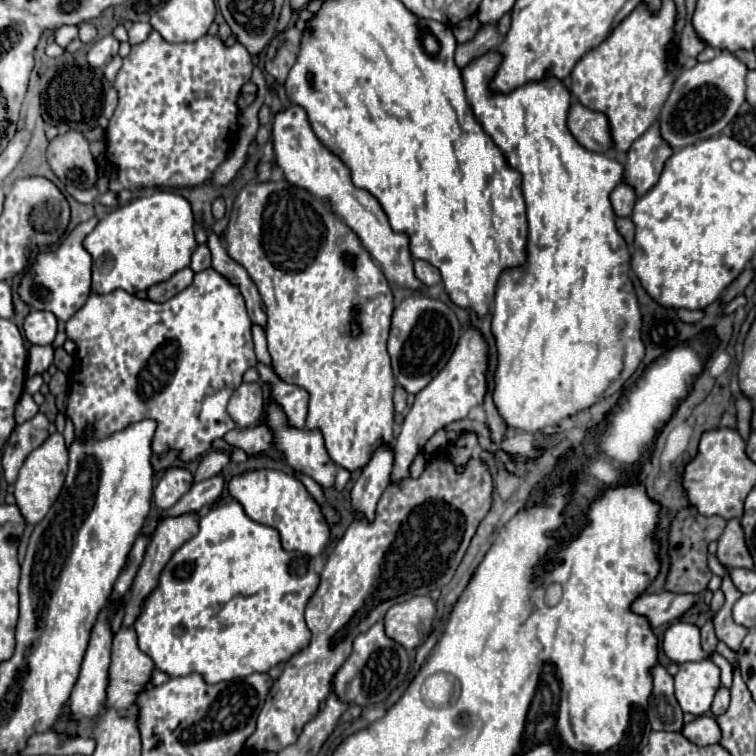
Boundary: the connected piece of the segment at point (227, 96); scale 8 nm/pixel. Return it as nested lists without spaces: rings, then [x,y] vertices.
[[[151,31],[145,41],[131,45],[131,53],[123,59],[123,67],[113,83],[119,103],[105,131],[105,157],[117,169],[117,179],[109,183],[109,189],[187,187],[207,183],[217,165],[225,161],[237,137],[237,97],[243,83],[251,79],[251,71],[253,63],[249,51],[241,43],[225,45],[219,35],[205,35],[193,43],[167,43],[157,31]]]

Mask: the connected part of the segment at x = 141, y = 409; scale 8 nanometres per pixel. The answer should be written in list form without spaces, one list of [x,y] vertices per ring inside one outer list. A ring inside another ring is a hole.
[[[213,267],[197,273],[195,279],[193,279],[193,283],[185,291],[177,293],[175,297],[171,297],[165,303],[155,303],[155,301],[149,301],[149,299],[139,299],[139,297],[135,297],[131,293],[125,293],[121,289],[117,289],[113,293],[107,293],[107,295],[91,293],[89,299],[87,299],[87,303],[67,321],[67,329],[65,329],[67,339],[71,339],[77,345],[75,365],[73,365],[71,373],[69,373],[69,405],[67,405],[67,417],[71,417],[71,421],[75,425],[75,433],[79,435],[83,431],[83,427],[93,425],[95,427],[95,437],[101,439],[107,433],[125,429],[127,425],[131,425],[135,421],[155,419],[157,421],[157,433],[155,433],[155,439],[153,439],[153,453],[159,455],[159,457],[163,457],[169,449],[179,449],[183,461],[195,461],[197,457],[201,457],[203,453],[207,453],[211,449],[213,439],[223,437],[227,431],[231,431],[235,427],[233,419],[227,413],[227,401],[233,395],[233,391],[241,385],[243,373],[249,367],[257,365],[255,351],[253,351],[251,325],[253,323],[251,323],[251,319],[247,315],[241,291],[227,277],[221,277],[221,273],[217,273]]]

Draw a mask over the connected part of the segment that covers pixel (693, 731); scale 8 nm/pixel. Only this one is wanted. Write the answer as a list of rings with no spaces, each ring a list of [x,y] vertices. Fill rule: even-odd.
[[[701,715],[699,719],[687,723],[683,727],[683,735],[695,745],[715,745],[721,741],[721,729],[715,717]]]

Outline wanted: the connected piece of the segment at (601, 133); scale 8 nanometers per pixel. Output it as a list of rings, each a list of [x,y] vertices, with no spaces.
[[[573,103],[569,109],[567,125],[573,137],[585,149],[595,151],[595,153],[609,153],[613,149],[609,121],[603,113],[593,111],[581,103]]]

